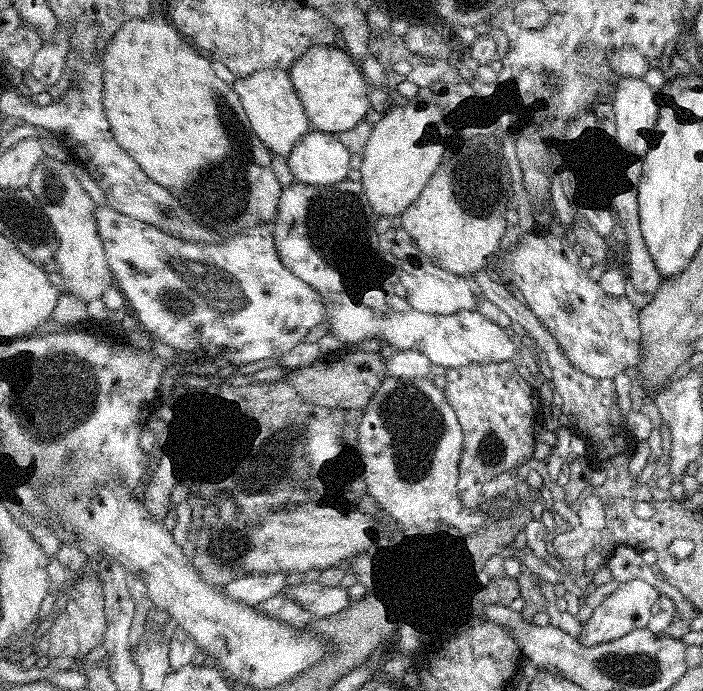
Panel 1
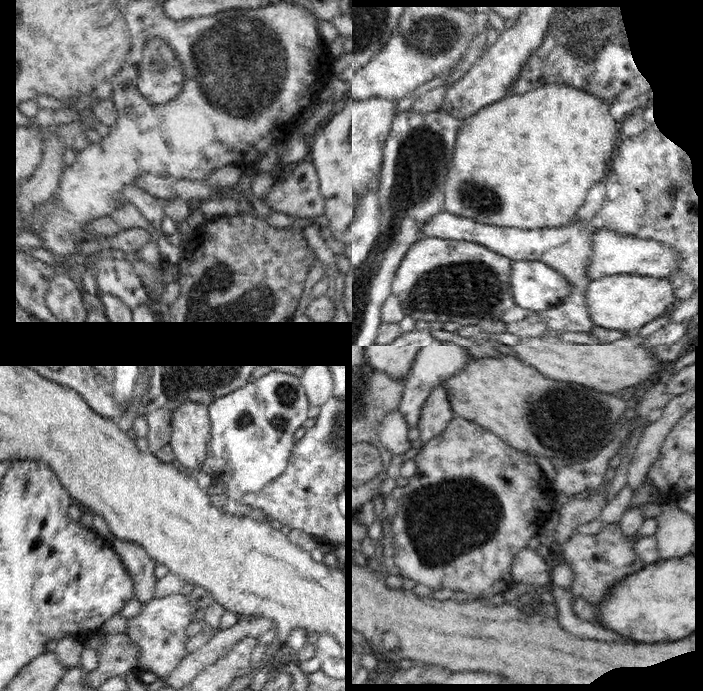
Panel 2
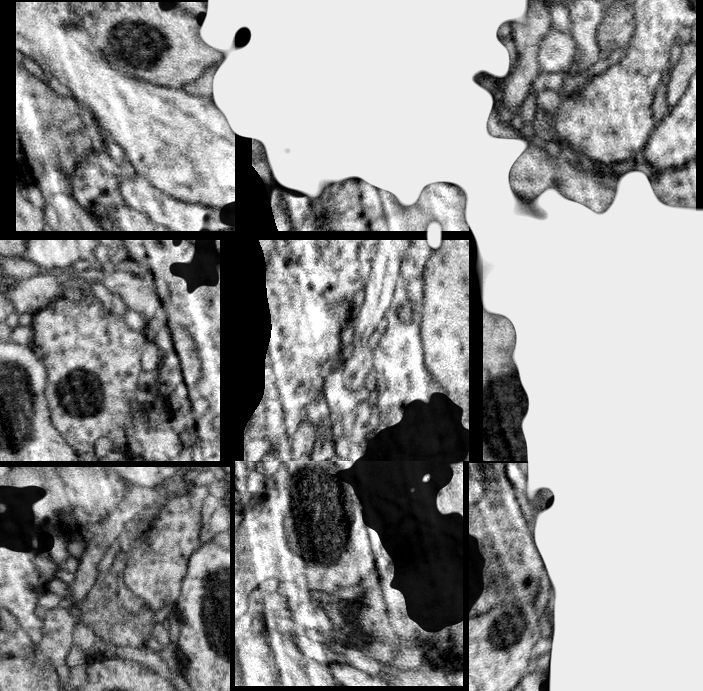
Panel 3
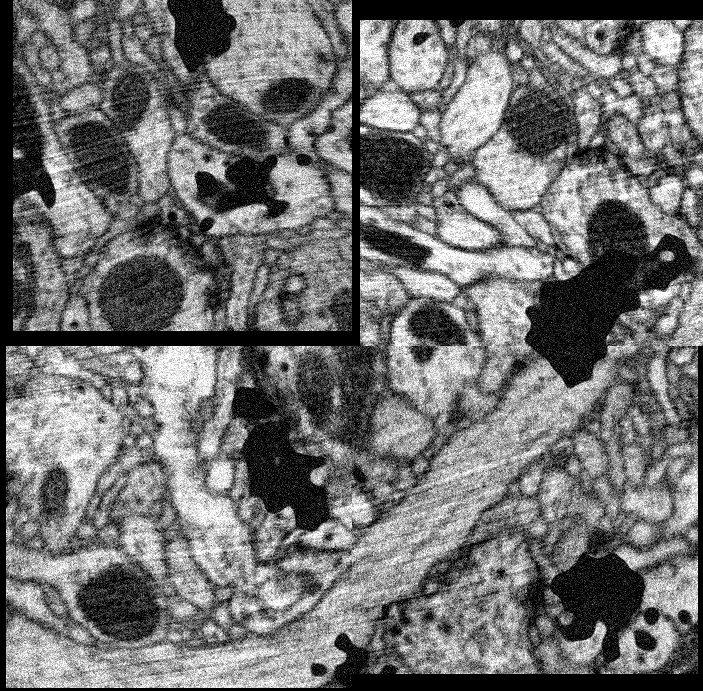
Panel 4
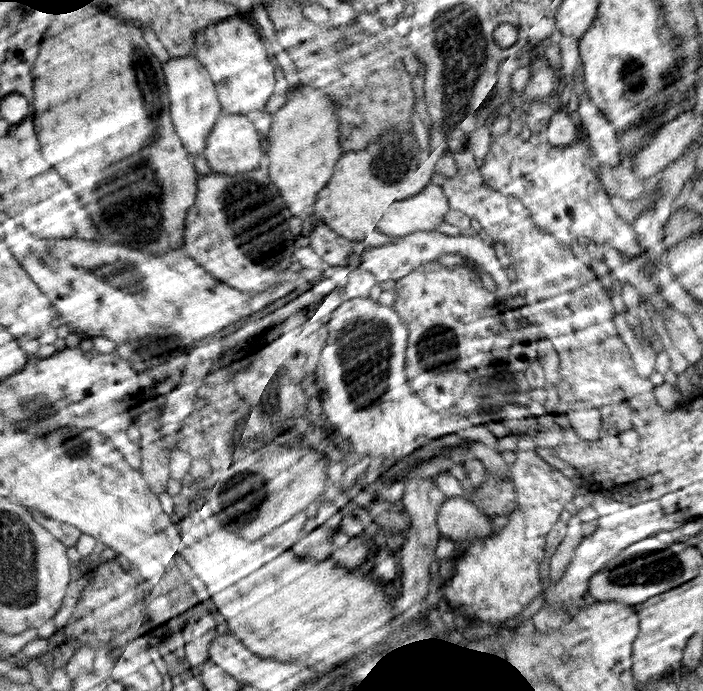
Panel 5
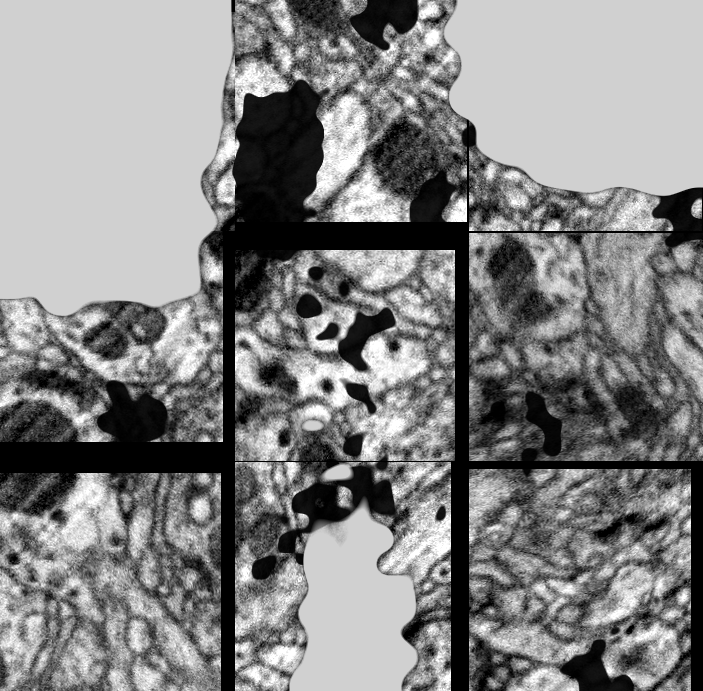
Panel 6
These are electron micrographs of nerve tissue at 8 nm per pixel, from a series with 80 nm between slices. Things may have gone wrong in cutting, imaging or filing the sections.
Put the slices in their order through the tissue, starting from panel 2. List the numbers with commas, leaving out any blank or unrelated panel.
2, 4, 6, 1, 5, 3

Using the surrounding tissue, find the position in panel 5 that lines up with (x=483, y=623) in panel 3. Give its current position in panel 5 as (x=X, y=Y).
(x=363, y=163)

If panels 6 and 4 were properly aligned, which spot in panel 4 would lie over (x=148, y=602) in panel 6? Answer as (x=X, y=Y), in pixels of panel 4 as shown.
(x=236, y=444)

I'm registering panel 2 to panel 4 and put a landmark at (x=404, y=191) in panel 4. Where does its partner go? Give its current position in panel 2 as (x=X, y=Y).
(x=421, y=312)

